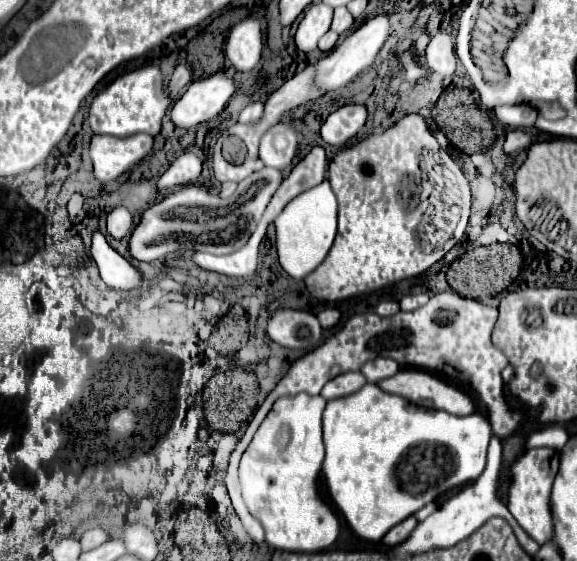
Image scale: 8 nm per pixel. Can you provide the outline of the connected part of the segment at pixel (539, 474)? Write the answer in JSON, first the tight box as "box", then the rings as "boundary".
{"box":[508,449,558,545],"boundary":[[[528,449],[510,465],[510,485],[508,485],[508,509],[520,523],[520,527],[538,545],[548,543],[554,537],[552,515],[550,515],[550,489],[558,471],[558,453],[554,449]]]}

